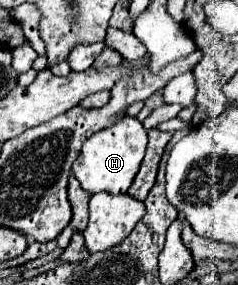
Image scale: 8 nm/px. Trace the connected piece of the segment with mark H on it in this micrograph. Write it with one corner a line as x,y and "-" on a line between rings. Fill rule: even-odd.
123,116
115,126
93,134
85,144
77,160
73,162
73,176
79,180
81,188
89,194
109,192
109,194
125,194
139,170
147,146
147,130
137,118

